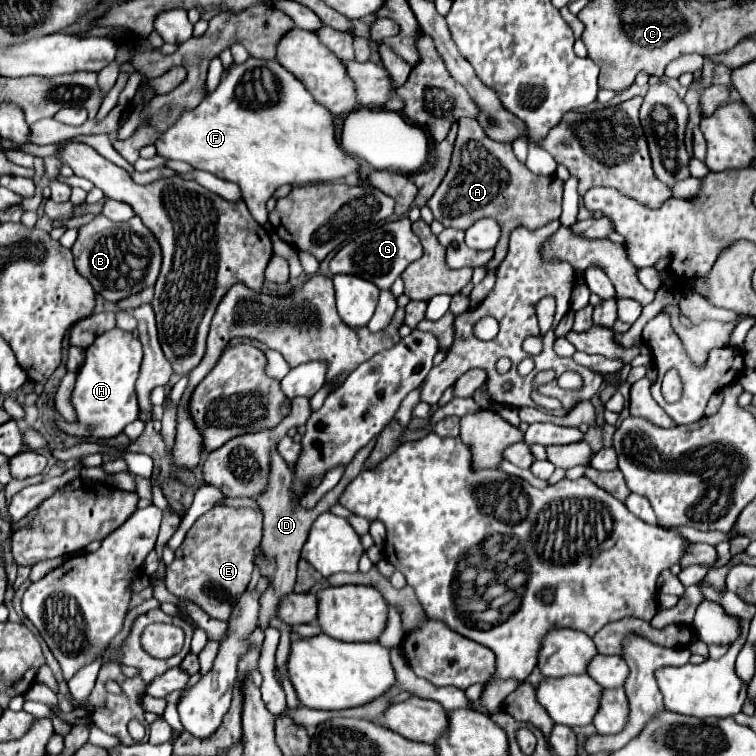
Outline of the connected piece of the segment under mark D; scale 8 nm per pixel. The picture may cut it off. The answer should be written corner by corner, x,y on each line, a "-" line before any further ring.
277,448
271,450
271,474
267,478
267,490
263,490
263,494
259,494
259,498
255,498
255,502
259,504
259,508
265,514
265,522
263,522
263,540
261,540
261,552
255,558
255,564
261,570
261,576
265,576
269,580
269,588
261,594
259,602
261,602
261,610
259,610
259,628
265,630
269,626
269,620
277,616
277,606
279,600
293,592
295,586
295,570
297,570
297,562
299,562
299,554
303,548
303,542
307,540
309,528
313,524
313,520
327,512
333,504
337,504
339,494
345,490
345,486
349,484
349,474
345,472
341,482
329,490
315,508
307,510
303,508
299,502
295,502
295,498
291,498
291,482
285,482
285,478
291,478
291,470
287,466
287,462
279,456

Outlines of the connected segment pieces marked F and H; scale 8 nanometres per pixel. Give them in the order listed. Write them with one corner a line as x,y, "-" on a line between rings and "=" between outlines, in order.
247,58
243,64
233,62
223,70
223,82
219,82
219,86
197,108
183,110
179,120
156,140
155,145
157,154
167,160
183,160
195,170
207,170
223,180
239,184
251,216
261,226
269,226
269,212
265,204
279,186
341,180
359,168
357,160
349,158
335,140
333,114
319,106
307,88
293,74
289,74
289,70
283,70
277,60
=
113,328
85,350
85,362
77,372
75,388
71,394
71,404
75,408
75,422
61,420
61,414
55,408
55,424
61,432
69,436
109,440
123,432
123,428
139,418
139,404
135,394
135,380
141,370
143,350
141,342
133,332
125,332
121,328

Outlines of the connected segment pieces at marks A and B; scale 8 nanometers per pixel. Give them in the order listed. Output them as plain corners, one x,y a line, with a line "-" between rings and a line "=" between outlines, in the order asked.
461,118
451,166
427,206
431,208
435,220
439,220
445,228
467,230
475,220
485,216
499,222
501,235
493,258
486,264
489,271
499,266
499,262
507,256
509,234
515,226
535,230
551,220
557,220
561,216
561,200
563,182
557,176
537,176
529,172
529,168
515,158
509,144
493,142
475,118
=
95,216
89,224
81,226
79,236
71,248
77,272
91,282
97,294
109,302
119,302
155,284
161,268
161,246
151,230
133,216
129,222
111,222
109,218

